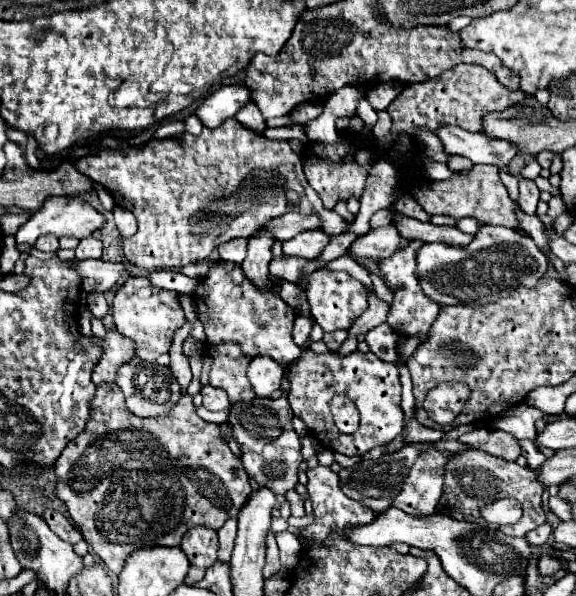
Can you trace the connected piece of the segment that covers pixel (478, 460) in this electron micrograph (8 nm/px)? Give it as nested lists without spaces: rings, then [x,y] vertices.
[[[472,449],[472,451],[456,453],[454,459],[450,459],[450,463],[446,465],[444,493],[438,503],[438,513],[446,513],[458,521],[474,523],[474,511],[482,509],[486,503],[492,503],[492,501],[498,501],[504,497],[514,497],[522,503],[524,513],[516,525],[500,527],[500,531],[504,535],[524,537],[528,531],[546,523],[546,511],[542,507],[542,493],[544,493],[544,487],[538,481],[538,475],[530,467],[520,467],[518,463],[510,463],[510,461],[504,461],[490,453]]]

